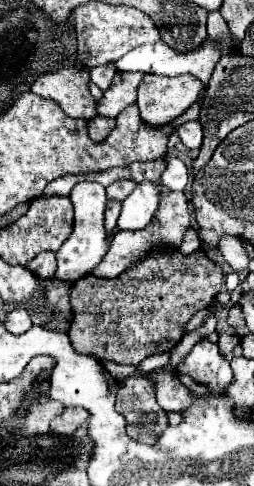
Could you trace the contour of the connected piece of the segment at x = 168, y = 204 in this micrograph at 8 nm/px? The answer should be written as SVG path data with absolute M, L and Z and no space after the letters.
M162 190L160 196L160 204L155 212L150 224L142 230L134 230L134 232L116 232L114 240L110 244L110 250L106 252L106 258L102 258L102 262L92 270L94 276L98 278L116 278L122 272L126 272L130 266L138 264L140 260L144 260L148 254L160 250L160 248L170 248L170 250L178 250L184 238L184 232L192 226L190 222L190 210L188 210L188 198L184 196L184 192L172 192L172 190Z

